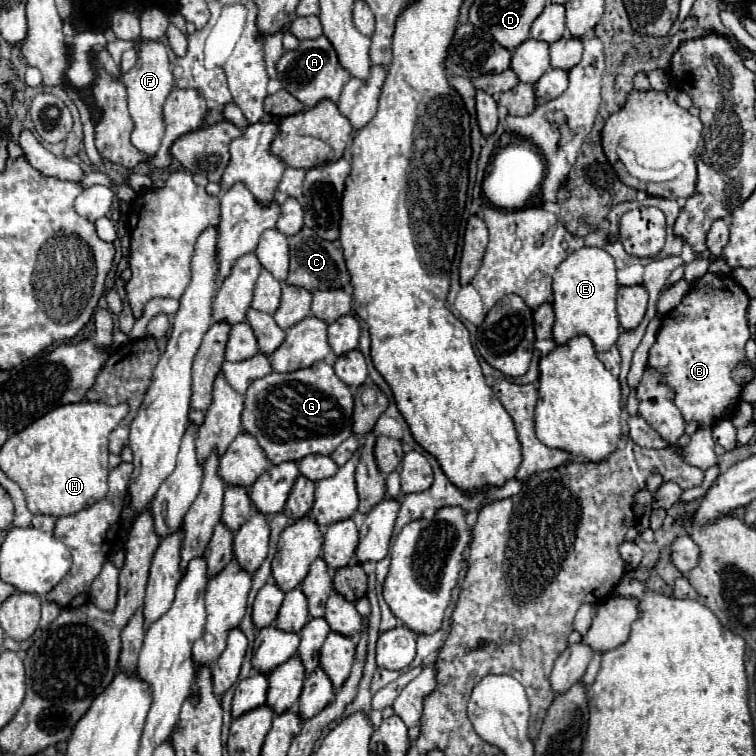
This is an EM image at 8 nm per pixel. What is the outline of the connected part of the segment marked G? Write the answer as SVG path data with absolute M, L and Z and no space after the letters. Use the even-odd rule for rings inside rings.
M317 362L309 370L289 374L271 372L255 380L245 394L243 430L259 440L273 464L301 460L307 454L331 454L343 440L353 436L353 394L337 378L333 366Z

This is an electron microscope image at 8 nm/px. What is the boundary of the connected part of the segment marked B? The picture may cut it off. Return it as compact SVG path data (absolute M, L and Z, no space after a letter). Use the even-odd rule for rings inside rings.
M707 272L693 282L679 306L663 316L661 330L649 350L647 368L655 368L675 392L673 402L685 422L697 422L699 428L709 428L729 418L737 408L743 384L735 382L731 374L741 362L747 362L745 344L751 336L747 308L749 294L731 274L715 276Z

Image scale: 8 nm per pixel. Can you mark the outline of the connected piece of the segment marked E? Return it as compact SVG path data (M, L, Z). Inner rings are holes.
M581 248L573 252L553 276L553 310L555 310L555 326L553 340L557 344L565 344L575 336L589 336L597 352L605 352L619 338L619 318L615 310L617 296L617 276L613 258L601 248Z

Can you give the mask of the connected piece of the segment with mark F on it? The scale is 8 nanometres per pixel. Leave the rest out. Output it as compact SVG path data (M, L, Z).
M145 40L139 50L139 60L137 64L121 74L121 82L125 84L127 88L127 94L129 94L129 112L131 112L131 118L133 118L133 132L131 132L131 144L147 154L147 156L155 156L155 152L159 150L159 144L161 144L161 138L165 134L165 120L163 120L163 102L167 98L167 94L171 92L173 88L173 76L171 76L171 70L169 70L169 60L167 60L167 48L161 44L161 42L155 42L155 40Z

